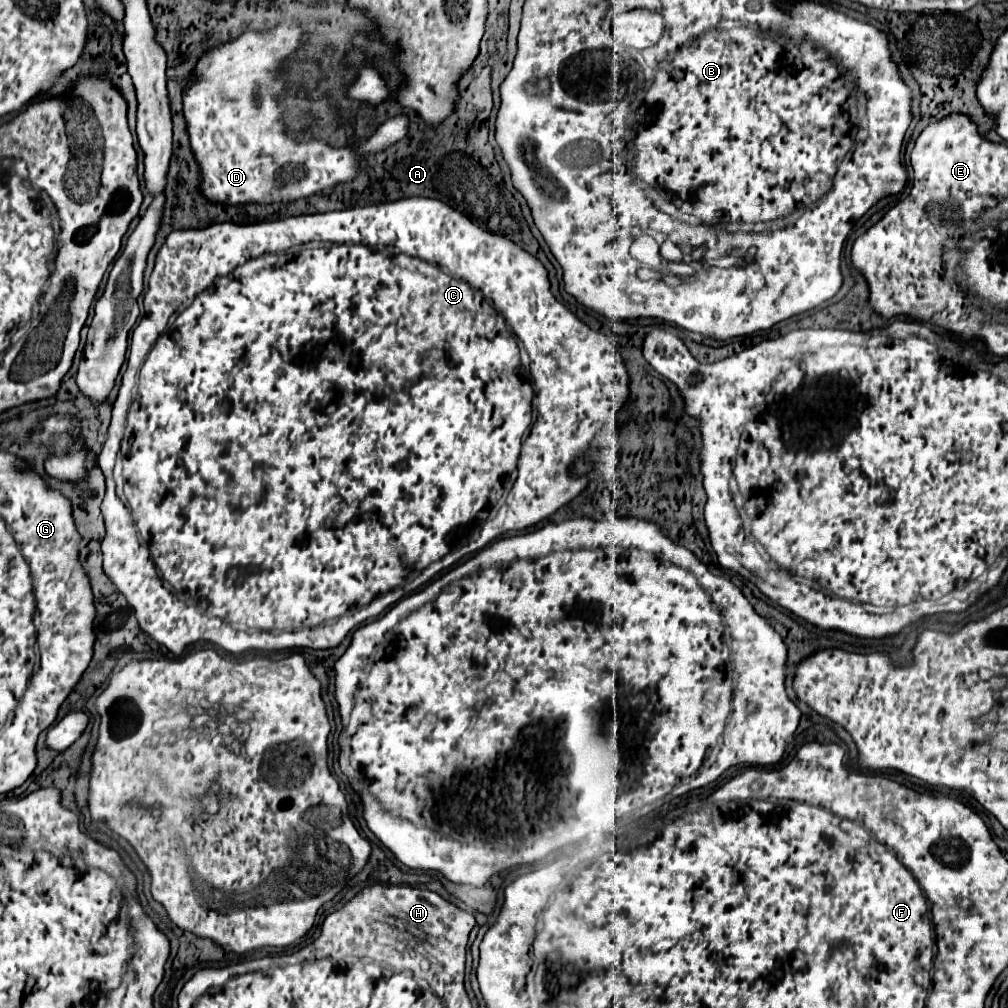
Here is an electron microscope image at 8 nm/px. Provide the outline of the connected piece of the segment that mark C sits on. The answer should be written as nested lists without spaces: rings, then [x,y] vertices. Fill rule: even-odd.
[[[406,197],[406,199],[398,199],[398,201],[390,201],[390,203],[382,203],[382,205],[370,205],[370,207],[354,207],[354,209],[344,209],[344,211],[328,211],[328,213],[316,213],[316,215],[298,215],[298,217],[286,217],[286,219],[278,219],[278,221],[264,221],[264,223],[250,223],[250,225],[236,225],[236,223],[216,223],[216,225],[210,225],[210,227],[206,227],[206,229],[194,229],[194,231],[172,231],[172,233],[170,233],[170,235],[168,235],[168,237],[166,237],[166,243],[164,243],[164,245],[162,245],[162,249],[160,249],[160,251],[158,251],[158,257],[156,257],[156,265],[154,265],[154,271],[152,271],[152,275],[150,275],[150,281],[148,281],[148,291],[146,291],[146,295],[144,295],[144,315],[142,315],[142,319],[140,319],[140,321],[138,321],[138,325],[136,325],[136,329],[134,329],[134,333],[132,333],[132,343],[130,343],[130,355],[128,355],[128,367],[126,367],[126,371],[124,371],[124,375],[122,375],[122,385],[120,385],[120,391],[118,391],[118,399],[116,399],[116,401],[114,401],[114,409],[112,409],[112,416],[111,416],[111,421],[110,421],[110,429],[108,429],[108,439],[106,439],[106,443],[104,443],[104,447],[102,447],[102,451],[100,451],[100,455],[98,455],[98,467],[100,467],[100,469],[102,469],[102,473],[104,473],[104,475],[106,475],[106,495],[104,495],[104,501],[102,501],[102,507],[100,507],[100,509],[102,509],[102,515],[104,515],[104,521],[106,521],[106,535],[104,535],[104,539],[102,539],[102,553],[104,553],[104,573],[106,573],[106,575],[108,575],[108,579],[110,579],[110,581],[112,581],[112,583],[114,583],[114,585],[116,585],[116,587],[118,587],[118,591],[120,591],[120,593],[122,593],[122,595],[124,595],[124,597],[126,597],[126,601],[128,601],[128,605],[130,605],[130,607],[132,607],[132,609],[134,609],[134,613],[136,613],[136,619],[138,619],[138,625],[140,625],[140,629],[142,629],[142,631],[144,631],[144,633],[148,633],[148,635],[150,635],[150,637],[152,637],[152,639],[154,639],[154,641],[156,641],[156,643],[160,643],[160,645],[164,645],[164,647],[166,647],[166,649],[168,649],[168,651],[172,651],[172,653],[174,653],[174,655],[180,655],[180,653],[182,653],[182,651],[184,651],[184,647],[186,647],[186,645],[190,645],[190,644],[192,644],[192,643],[196,643],[196,641],[200,641],[200,639],[202,639],[202,641],[206,641],[206,642],[208,642],[208,643],[210,643],[210,644],[213,644],[213,645],[214,645],[214,646],[216,646],[216,647],[219,647],[219,648],[222,648],[222,649],[226,649],[226,651],[227,651],[227,652],[228,652],[228,653],[230,653],[230,654],[233,654],[233,655],[241,655],[241,654],[244,654],[244,653],[246,653],[246,652],[247,652],[247,651],[250,651],[250,650],[252,650],[252,649],[253,649],[253,650],[258,650],[258,651],[280,651],[280,649],[290,649],[290,647],[308,647],[308,649],[332,649],[332,647],[338,647],[338,645],[340,645],[340,643],[342,643],[342,639],[344,639],[344,637],[346,637],[346,635],[348,635],[348,631],[352,631],[352,629],[354,629],[354,627],[358,627],[358,625],[362,625],[362,623],[366,623],[366,621],[368,621],[368,619],[374,619],[374,617],[348,617],[348,615],[350,615],[350,613],[348,613],[348,607],[368,607],[368,605],[372,605],[372,607],[390,607],[390,605],[394,605],[394,603],[396,603],[396,601],[398,601],[398,599],[402,599],[402,597],[406,597],[406,595],[408,595],[408,593],[412,593],[412,591],[416,591],[416,589],[418,589],[418,587],[420,587],[420,585],[424,585],[424,583],[428,583],[428,581],[430,581],[430,579],[432,579],[432,577],[434,577],[434,575],[438,575],[438,573],[440,573],[440,571],[444,571],[444,569],[448,569],[448,567],[452,567],[452,565],[455,565],[455,564],[456,564],[456,563],[457,563],[457,562],[458,562],[458,561],[460,561],[460,559],[462,559],[462,557],[464,557],[464,555],[470,555],[470,553],[476,553],[476,551],[480,551],[480,549],[484,549],[484,547],[486,547],[486,545],[488,545],[488,543],[492,543],[492,541],[494,541],[494,539],[496,539],[496,537],[500,537],[500,535],[504,535],[504,533],[508,533],[508,531],[518,531],[518,529],[526,529],[526,527],[530,527],[530,525],[536,525],[536,523],[538,523],[538,521],[542,521],[542,519],[544,519],[544,517],[548,517],[548,515],[552,515],[552,513],[554,513],[554,511],[557,511],[557,510],[558,510],[558,507],[560,507],[560,505],[566,505],[566,503],[569,503],[569,502],[570,502],[570,501],[572,501],[572,499],[574,499],[574,497],[576,497],[576,495],[578,495],[578,493],[580,493],[580,491],[584,491],[584,489],[586,489],[586,487],[588,487],[588,483],[590,483],[590,481],[594,481],[594,479],[598,479],[598,477],[610,477],[610,475],[611,475],[611,481],[615,481],[615,480],[616,480],[616,477],[618,477],[618,473],[617,473],[617,471],[618,471],[618,465],[620,465],[620,459],[622,459],[622,445],[620,445],[620,437],[618,437],[618,413],[620,413],[620,409],[622,409],[622,407],[624,407],[624,405],[626,405],[626,401],[628,401],[628,397],[630,397],[630,377],[628,377],[628,369],[626,369],[626,365],[624,365],[624,359],[622,359],[622,355],[620,355],[620,353],[618,353],[618,349],[616,349],[616,347],[614,347],[614,345],[612,345],[612,343],[610,343],[610,341],[608,341],[608,337],[606,337],[606,335],[604,335],[604,333],[598,333],[598,331],[592,331],[592,329],[590,329],[590,327],[588,327],[588,325],[584,325],[584,323],[582,323],[582,321],[580,321],[580,319],[578,319],[578,317],[576,317],[576,315],[574,315],[574,313],[570,313],[570,311],[568,311],[568,309],[566,309],[566,307],[564,307],[564,305],[562,305],[562,303],[558,303],[558,301],[556,301],[556,299],[554,299],[554,295],[552,295],[552,293],[550,293],[550,279],[548,279],[548,271],[546,271],[546,267],[544,267],[544,265],[542,265],[542,263],[540,263],[540,261],[538,261],[538,259],[536,259],[536,257],[532,257],[532,255],[530,255],[530,253],[526,253],[526,251],[524,251],[524,249],[520,249],[520,247],[518,247],[518,245],[516,245],[516,243],[514,243],[514,241],[510,241],[510,239],[506,239],[506,237],[502,237],[502,235],[494,235],[494,233],[488,233],[488,231],[482,231],[482,229],[480,229],[480,227],[476,227],[476,225],[474,225],[474,223],[472,223],[472,221],[470,221],[470,219],[468,219],[468,217],[464,217],[464,215],[462,215],[462,213],[458,213],[458,211],[454,211],[454,209],[452,209],[452,207],[448,207],[448,205],[446,205],[446,203],[442,203],[442,201],[438,201],[438,199],[428,199],[428,197]],[[535,395],[536,395],[536,407],[538,407],[538,415],[536,415],[536,423],[534,423],[534,427],[532,427],[532,431],[530,431],[530,435],[528,435],[528,439],[526,439],[526,441],[524,441],[524,445],[522,445],[522,435],[524,435],[524,433],[526,433],[526,429],[528,429],[528,425],[530,425],[530,419],[532,419],[532,407],[530,407],[530,405],[532,405],[532,397],[534,397],[534,396],[535,396]],[[596,432],[603,432],[603,437],[604,437],[604,438],[605,438],[605,440],[606,440],[606,447],[602,447],[602,448],[597,448],[597,447],[595,447],[595,446],[594,446],[594,438],[595,438],[595,437],[596,437]],[[122,437],[124,437],[124,441],[126,441],[126,443],[124,443],[124,445],[126,445],[126,447],[124,447],[124,459],[122,459],[122,463],[124,463],[124,471],[122,471],[122,477],[124,477],[124,481],[126,481],[126,483],[128,483],[128,485],[130,485],[130,487],[132,487],[132,491],[130,491],[130,493],[128,493],[128,495],[126,495],[126,497],[128,497],[128,507],[130,507],[130,509],[128,509],[128,507],[126,507],[126,505],[124,505],[124,503],[122,503],[122,499],[118,499],[118,495],[116,495],[116,491],[114,491],[114,489],[116,489],[116,483],[114,483],[114,479],[112,479],[112,467],[114,467],[114,461],[116,461],[116,455],[118,455],[118,453],[119,453],[119,451],[120,451],[120,445],[121,445],[121,441],[122,441]],[[578,461],[592,461],[592,471],[590,471],[590,473],[586,473],[586,475],[582,475],[582,477],[576,477],[576,475],[572,475],[572,467],[574,467],[574,465],[576,465],[576,463],[578,463]],[[516,463],[518,463],[518,477],[516,477],[516,483],[514,483],[514,487],[512,487],[512,489],[510,489],[510,493],[508,493],[508,497],[506,497],[506,501],[504,501],[504,505],[502,505],[502,507],[500,507],[500,509],[496,509],[496,505],[498,505],[498,501],[500,501],[500,499],[502,499],[502,495],[504,495],[504,491],[506,491],[506,483],[508,483],[508,479],[510,479],[510,475],[512,475],[512,471],[514,471],[514,467],[516,467]],[[460,541],[464,541],[464,545],[462,545],[462,547],[460,547],[460,549],[456,549],[456,545],[458,545],[458,543],[460,543]],[[410,573],[412,573],[412,575],[414,575],[414,573],[416,573],[416,579],[408,579],[408,583],[402,583],[402,581],[404,581],[404,579],[406,579],[406,577],[408,577],[408,575],[410,575]],[[160,575],[162,575],[162,579],[166,579],[166,581],[168,581],[168,583],[170,583],[170,585],[172,585],[172,587],[174,587],[174,589],[178,589],[178,591],[182,591],[182,593],[184,593],[184,597],[186,597],[186,601],[180,601],[180,599],[178,599],[178,597],[176,597],[176,595],[174,595],[174,593],[172,593],[172,591],[168,591],[168,589],[164,589],[164,585],[162,585],[162,579],[160,579]]]

